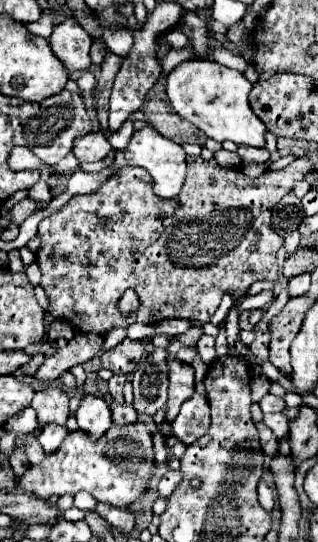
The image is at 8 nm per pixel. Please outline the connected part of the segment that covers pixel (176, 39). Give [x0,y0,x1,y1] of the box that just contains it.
[166,28,188,48]

